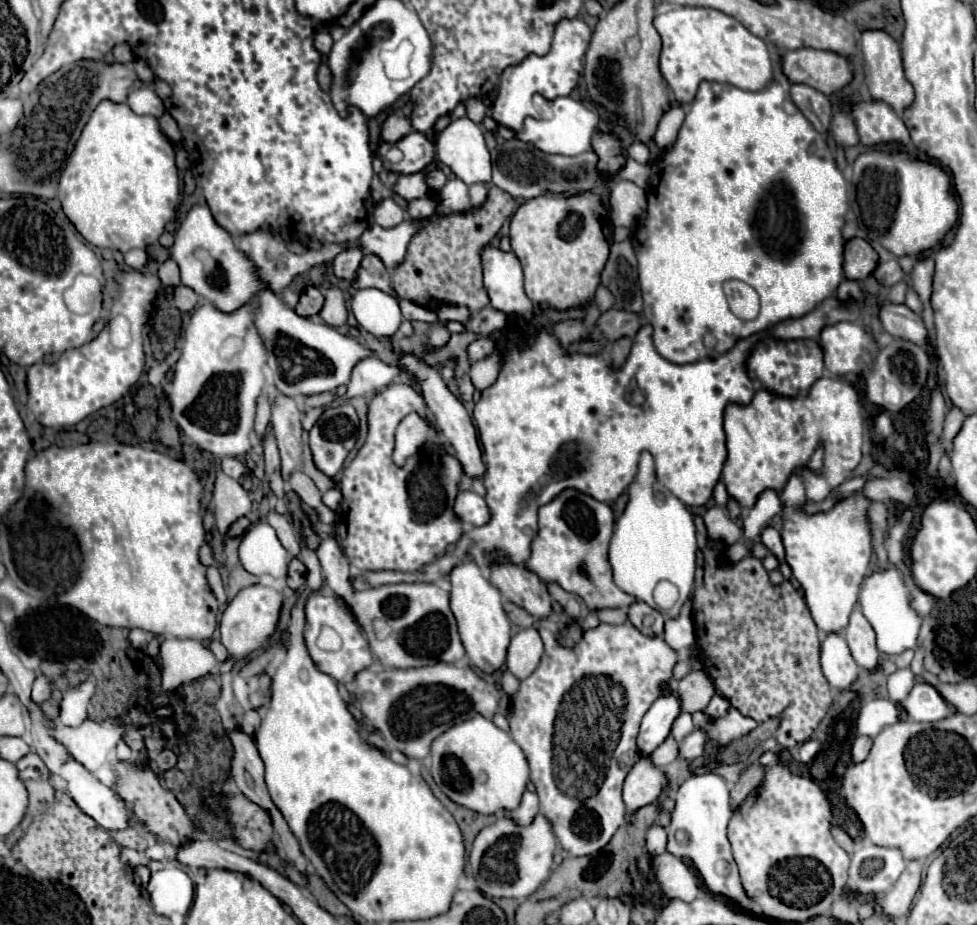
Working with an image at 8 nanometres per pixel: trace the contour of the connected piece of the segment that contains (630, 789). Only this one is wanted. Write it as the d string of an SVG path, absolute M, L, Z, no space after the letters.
M643 755L635 767L629 771L623 785L623 801L633 813L643 805L655 803L663 789L667 789L669 779L661 767L657 767L647 755Z

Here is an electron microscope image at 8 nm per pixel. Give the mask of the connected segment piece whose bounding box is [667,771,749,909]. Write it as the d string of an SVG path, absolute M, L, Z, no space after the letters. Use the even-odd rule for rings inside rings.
M713 771L691 775L683 781L675 795L675 809L667 827L667 851L677 857L689 857L711 893L725 895L737 901L743 909L747 909L749 899L745 897L745 891L741 887L739 871L731 855L731 845L727 841L729 819L729 787L725 779Z

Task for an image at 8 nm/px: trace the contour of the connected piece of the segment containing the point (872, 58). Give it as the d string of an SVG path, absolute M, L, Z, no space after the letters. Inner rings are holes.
M865 29L861 33L861 51L869 69L869 93L873 99L885 101L889 107L893 107L897 113L901 113L905 107L913 103L913 85L905 79L903 71L903 59L897 39L891 37L885 29Z

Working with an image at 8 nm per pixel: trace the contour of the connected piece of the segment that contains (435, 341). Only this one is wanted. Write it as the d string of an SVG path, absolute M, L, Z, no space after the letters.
M437 323L437 325L431 327L431 331L429 331L429 343L431 343L431 345L441 347L441 345L447 343L447 339L449 339L449 331L445 329L443 323Z

